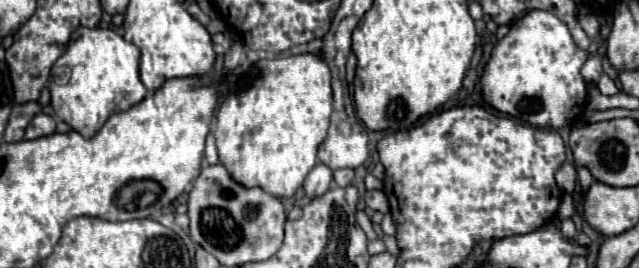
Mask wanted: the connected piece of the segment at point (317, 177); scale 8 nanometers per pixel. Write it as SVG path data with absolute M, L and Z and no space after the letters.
M317 164L305 178L303 182L303 190L305 190L305 196L307 198L317 198L317 196L323 196L333 184L333 172L325 166L325 164Z

